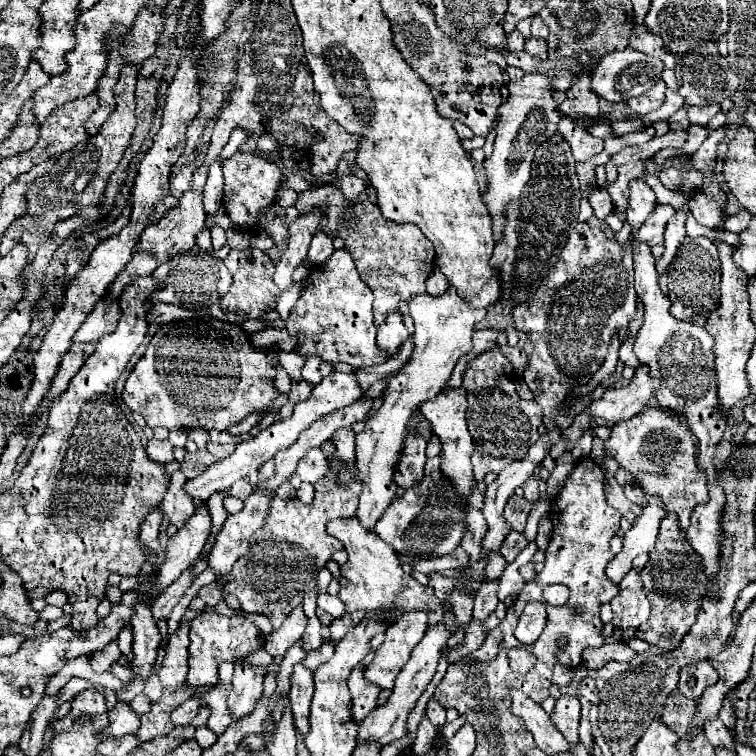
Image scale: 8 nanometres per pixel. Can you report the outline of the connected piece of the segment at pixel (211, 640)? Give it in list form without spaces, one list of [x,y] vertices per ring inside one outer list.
[[[201,612],[193,622],[191,622],[191,632],[189,632],[191,644],[189,644],[189,674],[187,674],[187,684],[191,686],[213,686],[219,680],[217,666],[223,660],[237,660],[241,656],[247,656],[255,652],[257,648],[263,646],[263,638],[257,632],[257,626],[249,622],[243,616],[221,616],[217,612]]]

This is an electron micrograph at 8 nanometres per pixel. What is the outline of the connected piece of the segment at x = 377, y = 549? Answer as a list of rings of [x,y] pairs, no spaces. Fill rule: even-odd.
[[[357,516],[329,522],[327,532],[329,536],[337,538],[349,554],[347,564],[341,566],[341,580],[339,580],[341,584],[339,600],[345,604],[345,612],[375,610],[375,612],[389,612],[391,616],[401,616],[403,612],[411,610],[427,610],[431,614],[443,614],[443,604],[435,598],[433,588],[419,584],[409,574],[405,574],[395,548],[383,542],[377,534],[367,532],[359,524]]]

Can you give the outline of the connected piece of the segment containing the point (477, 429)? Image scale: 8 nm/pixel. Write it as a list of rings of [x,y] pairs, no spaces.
[[[499,346],[477,356],[465,370],[463,388],[467,390],[467,422],[473,436],[475,454],[473,454],[473,474],[481,482],[487,472],[501,472],[511,460],[521,460],[527,454],[527,448],[539,438],[537,428],[543,424],[541,408],[535,402],[525,402],[515,392],[513,384],[513,366],[501,354]]]

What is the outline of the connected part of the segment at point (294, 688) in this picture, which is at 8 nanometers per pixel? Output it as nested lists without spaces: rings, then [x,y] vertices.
[[[303,662],[295,664],[295,672],[291,674],[291,710],[295,718],[295,728],[305,736],[309,730],[309,704],[313,696],[313,672],[303,666]]]

